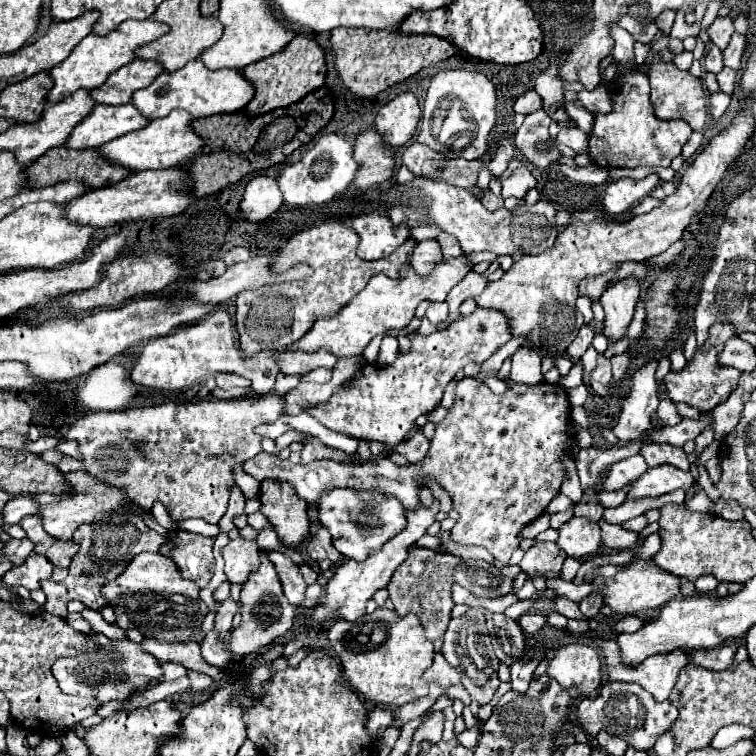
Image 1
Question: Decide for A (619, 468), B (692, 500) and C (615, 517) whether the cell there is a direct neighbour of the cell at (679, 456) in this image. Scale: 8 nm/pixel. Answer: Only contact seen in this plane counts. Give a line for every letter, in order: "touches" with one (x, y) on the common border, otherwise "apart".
A: touches (644, 459)
B: apart
C: apart

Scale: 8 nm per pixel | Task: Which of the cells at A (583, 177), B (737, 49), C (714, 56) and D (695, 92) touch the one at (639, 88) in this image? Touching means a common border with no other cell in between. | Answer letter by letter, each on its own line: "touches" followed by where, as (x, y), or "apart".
A: touches (600, 166)
B: apart
C: apart
D: touches (654, 111)

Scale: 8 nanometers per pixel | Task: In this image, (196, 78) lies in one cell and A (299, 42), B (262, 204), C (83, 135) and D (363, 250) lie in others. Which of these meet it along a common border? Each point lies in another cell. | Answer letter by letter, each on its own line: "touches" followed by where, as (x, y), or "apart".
A: touches (252, 86)
B: apart
C: touches (140, 111)
D: apart

